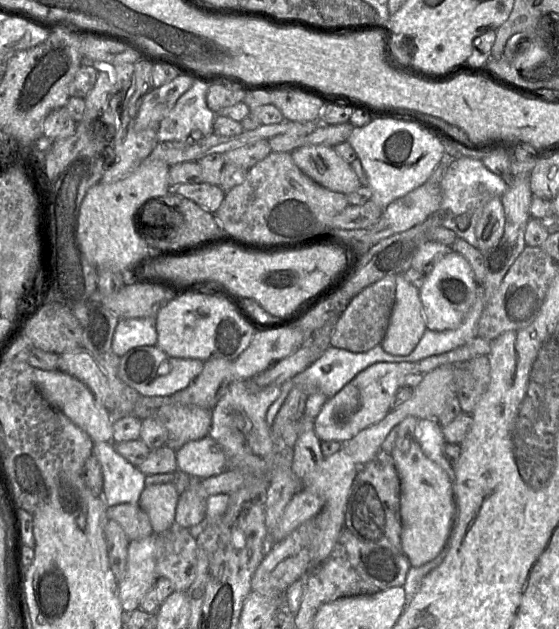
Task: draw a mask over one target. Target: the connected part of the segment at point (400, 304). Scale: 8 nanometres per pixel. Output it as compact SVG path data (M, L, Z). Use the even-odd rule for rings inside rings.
M397 274L395 303L380 346L392 355L407 356L426 329L419 289L409 283L404 274Z

